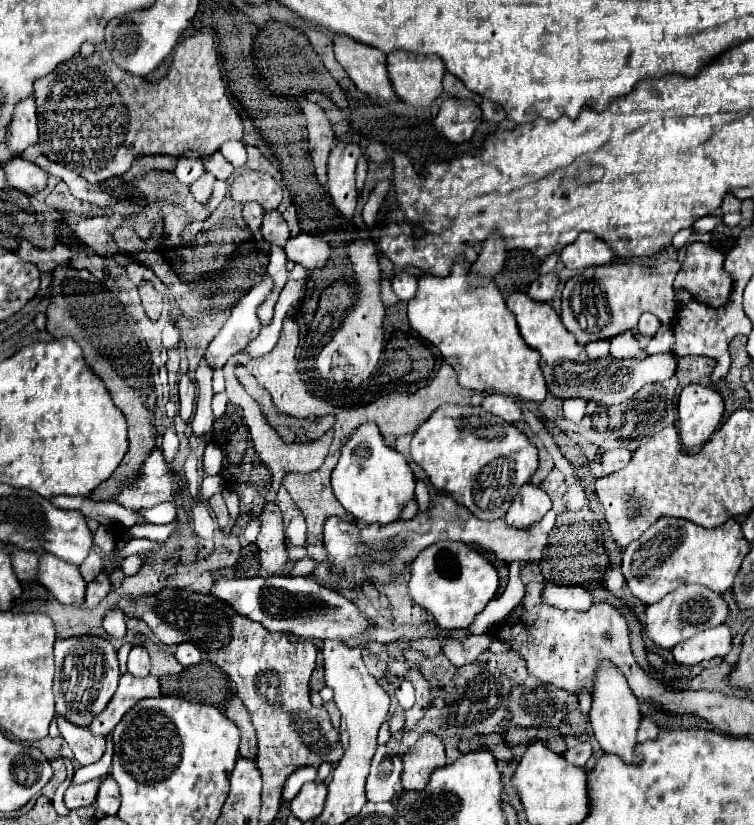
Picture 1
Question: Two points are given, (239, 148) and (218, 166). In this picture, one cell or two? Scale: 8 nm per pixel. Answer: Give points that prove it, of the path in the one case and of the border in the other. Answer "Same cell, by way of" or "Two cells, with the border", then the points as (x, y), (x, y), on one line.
Two cells, with the border (221, 152), (225, 159), (229, 161), (231, 165), (233, 165), (233, 167), (235, 167), (237, 170)

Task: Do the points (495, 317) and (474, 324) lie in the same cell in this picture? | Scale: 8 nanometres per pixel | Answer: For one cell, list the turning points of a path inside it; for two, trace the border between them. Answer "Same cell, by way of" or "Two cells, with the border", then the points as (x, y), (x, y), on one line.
Same cell, by way of (485, 320)

